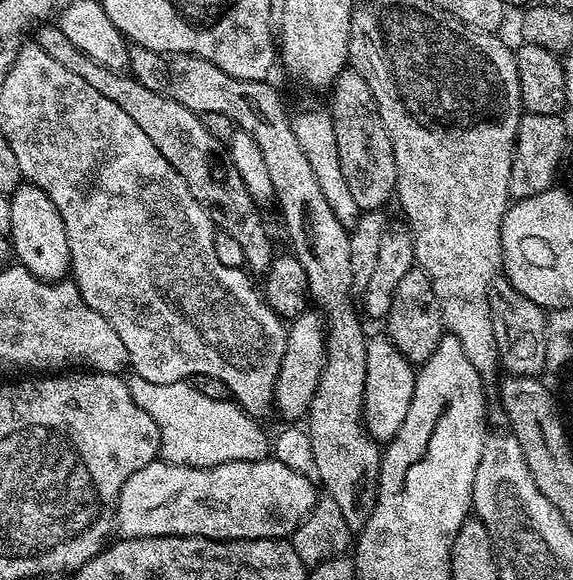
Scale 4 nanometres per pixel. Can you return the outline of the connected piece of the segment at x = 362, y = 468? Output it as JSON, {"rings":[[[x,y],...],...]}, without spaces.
{"rings":[[[132,45],[129,50],[129,74],[138,80],[141,84],[155,93],[160,93],[161,96],[175,100],[179,104],[191,109],[193,113],[202,115],[205,112],[221,112],[225,116],[229,116],[229,120],[233,120],[236,127],[245,132],[249,132],[249,136],[253,136],[253,140],[257,140],[257,144],[261,144],[261,153],[265,159],[265,165],[269,172],[269,181],[273,184],[273,192],[275,193],[273,202],[274,205],[279,205],[279,210],[283,213],[283,226],[287,229],[287,238],[291,241],[289,246],[290,253],[294,254],[297,261],[301,264],[301,268],[305,268],[305,276],[307,277],[307,292],[310,301],[321,311],[323,316],[323,325],[327,335],[327,343],[325,344],[325,352],[327,359],[323,365],[323,375],[315,389],[315,395],[311,401],[311,407],[308,408],[305,415],[305,429],[308,434],[309,442],[312,444],[314,477],[319,477],[318,485],[324,486],[326,497],[332,498],[335,503],[341,508],[341,513],[345,515],[345,520],[349,524],[349,528],[353,532],[358,532],[363,529],[363,525],[369,520],[369,516],[375,507],[375,490],[379,487],[379,460],[381,457],[380,443],[376,442],[370,434],[363,429],[363,393],[365,392],[365,348],[369,337],[368,331],[363,331],[364,319],[361,317],[360,311],[357,309],[357,302],[351,299],[353,287],[351,285],[351,265],[349,264],[349,230],[343,226],[329,209],[329,200],[325,200],[325,195],[321,192],[321,187],[317,184],[317,176],[313,176],[313,168],[309,164],[309,159],[305,156],[305,152],[301,152],[301,144],[297,144],[297,136],[293,136],[293,128],[291,127],[291,114],[289,110],[283,107],[283,100],[278,92],[270,85],[270,81],[264,80],[237,80],[237,76],[229,76],[225,72],[221,72],[221,68],[217,68],[217,64],[213,64],[209,60],[199,58],[196,54],[154,54],[151,50],[146,50],[143,46]]]}

